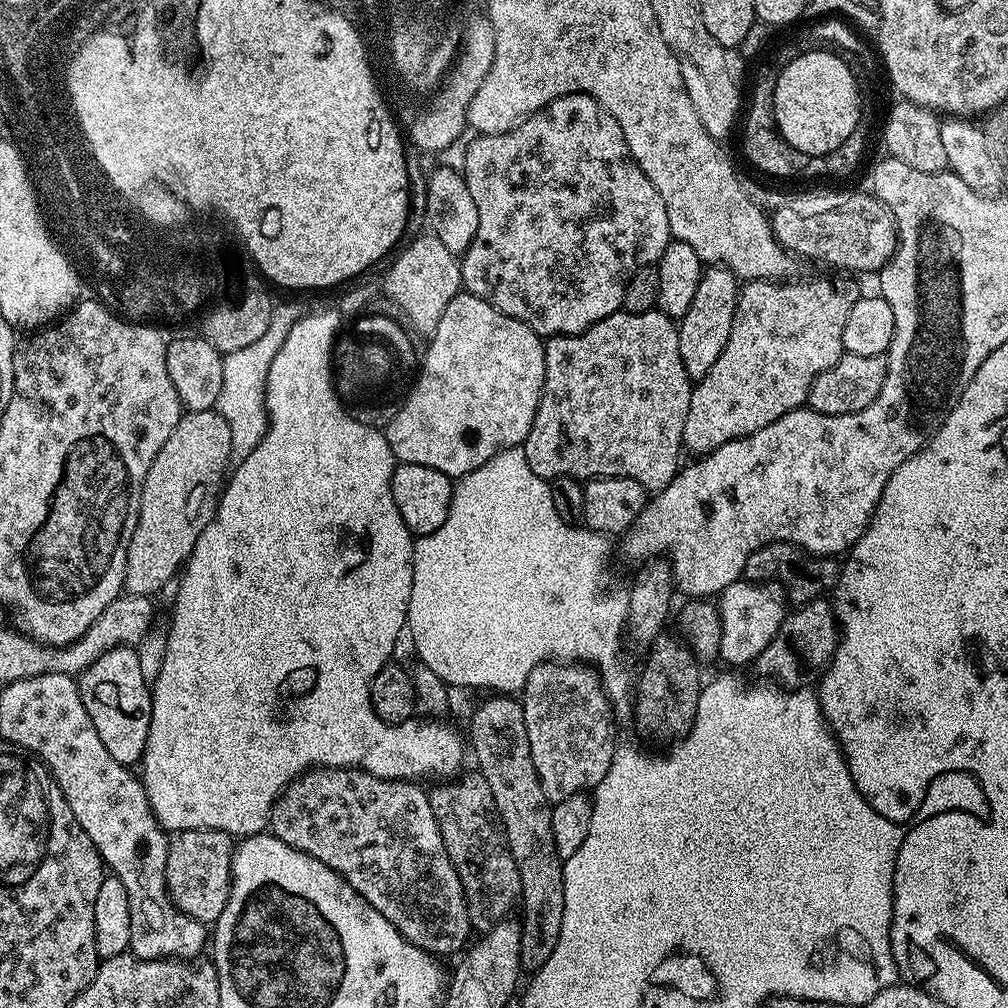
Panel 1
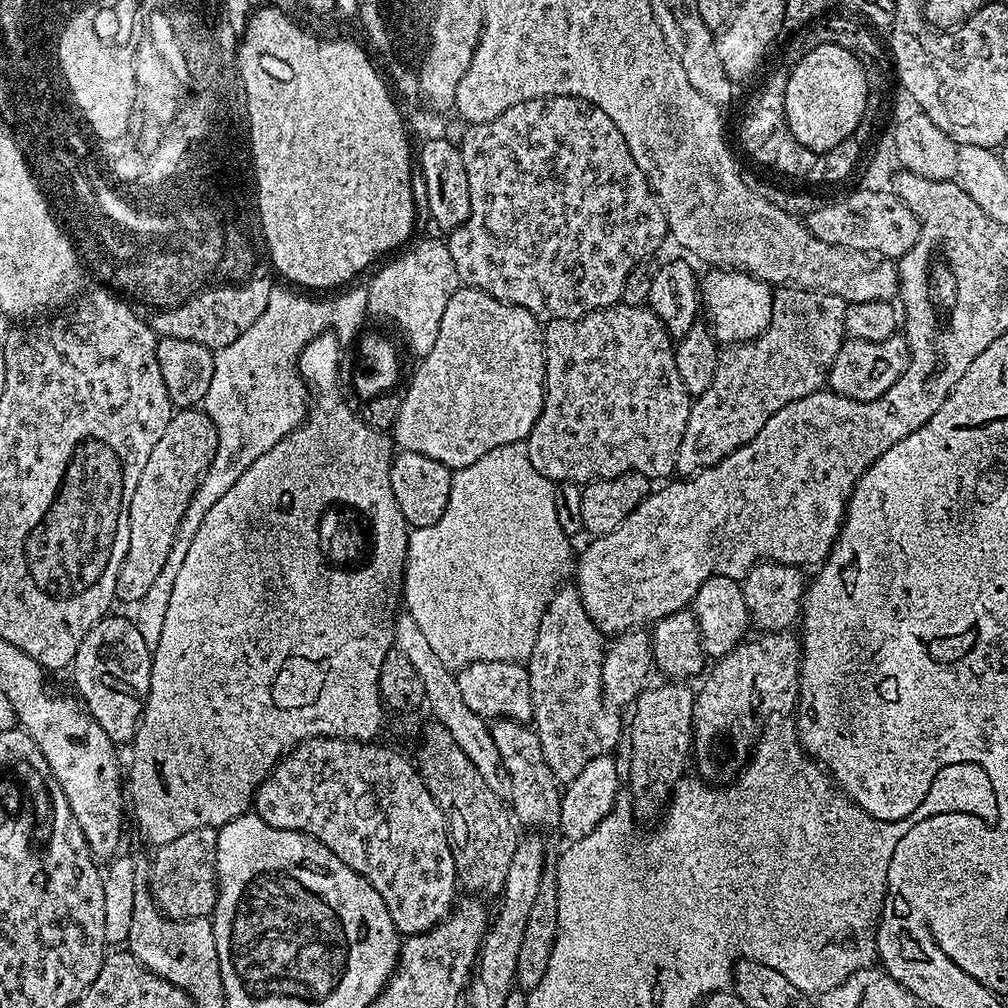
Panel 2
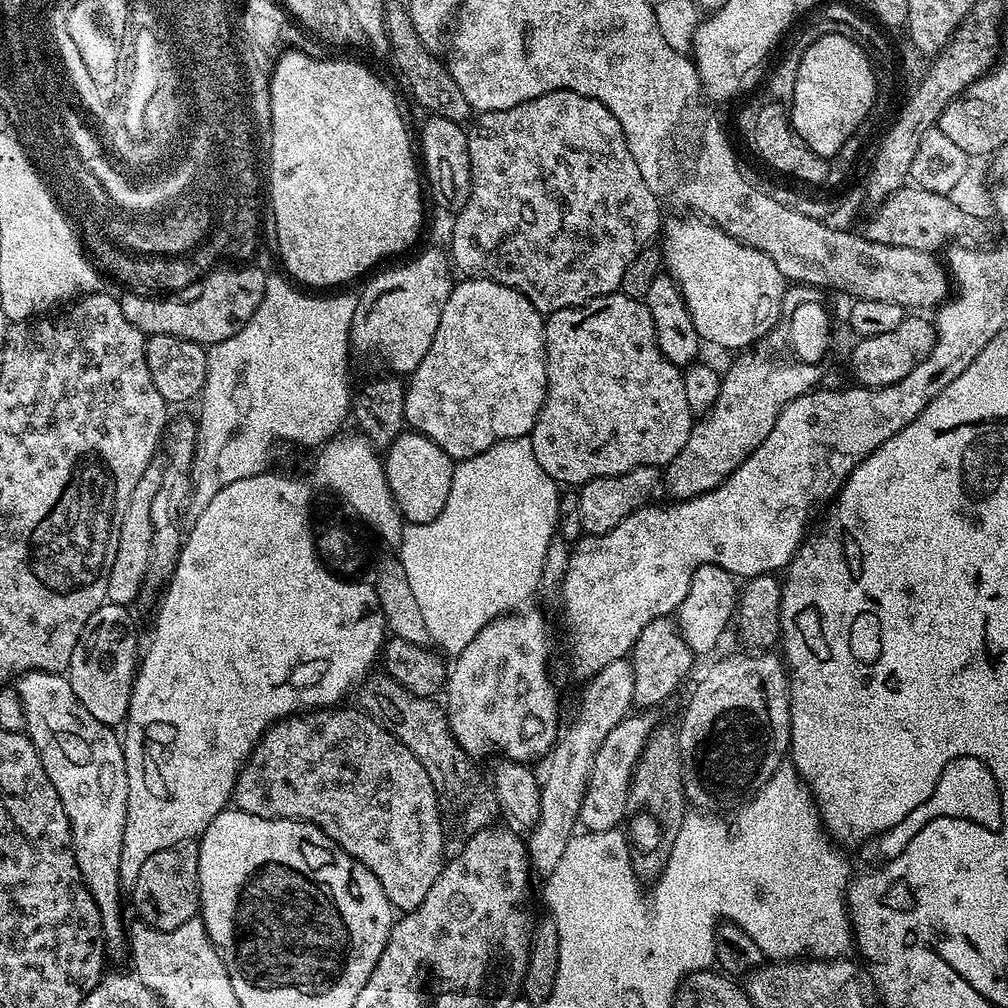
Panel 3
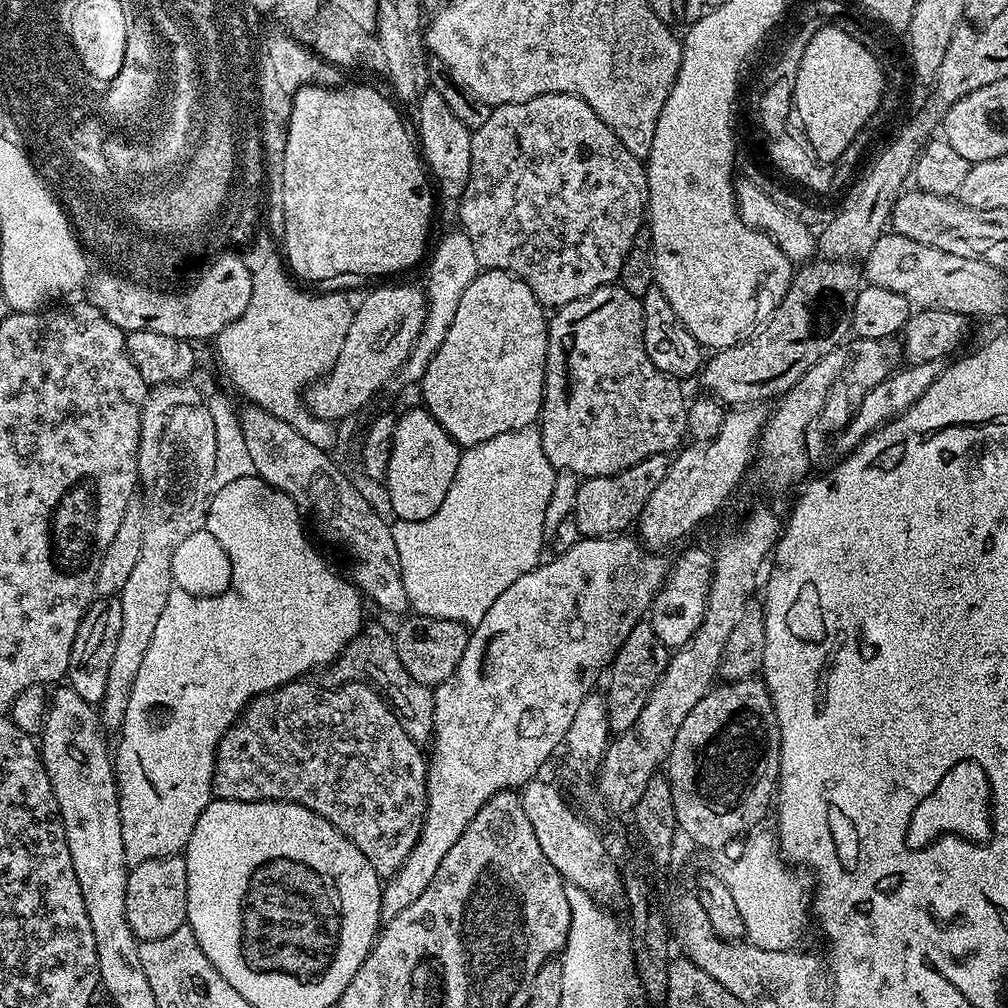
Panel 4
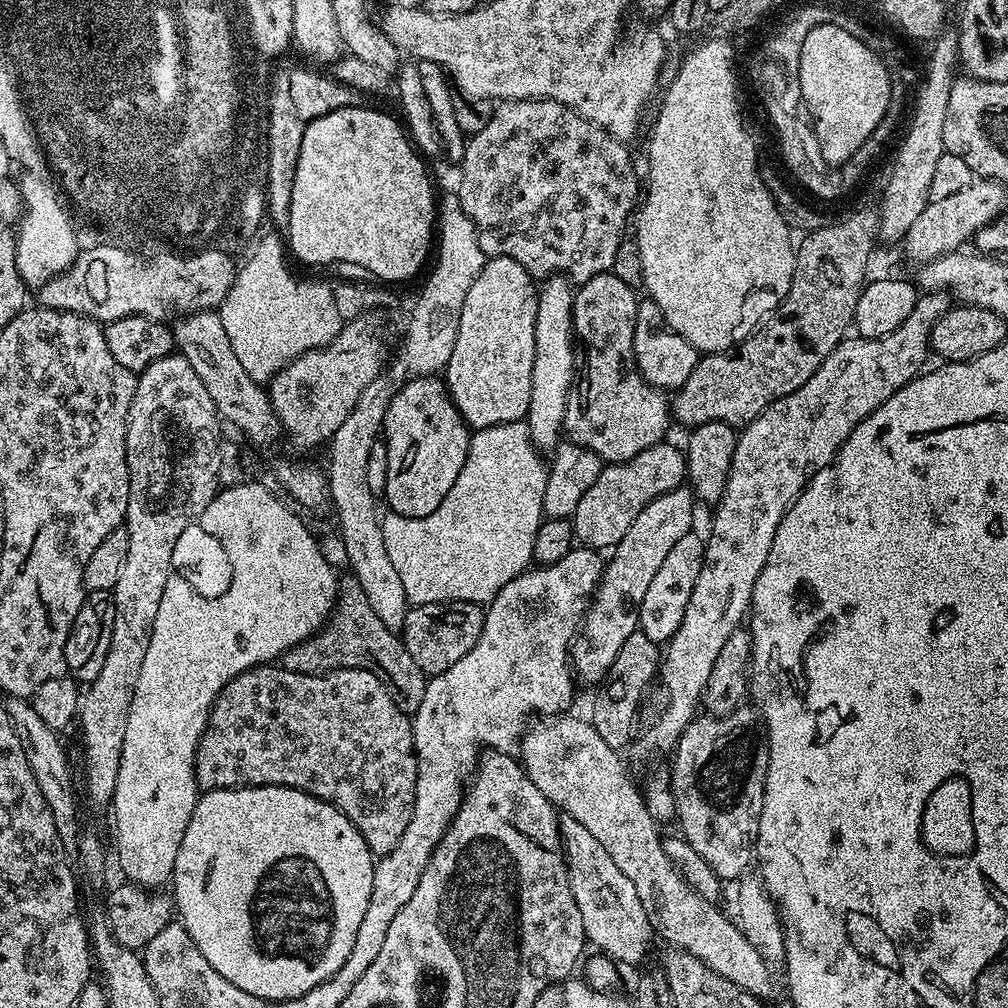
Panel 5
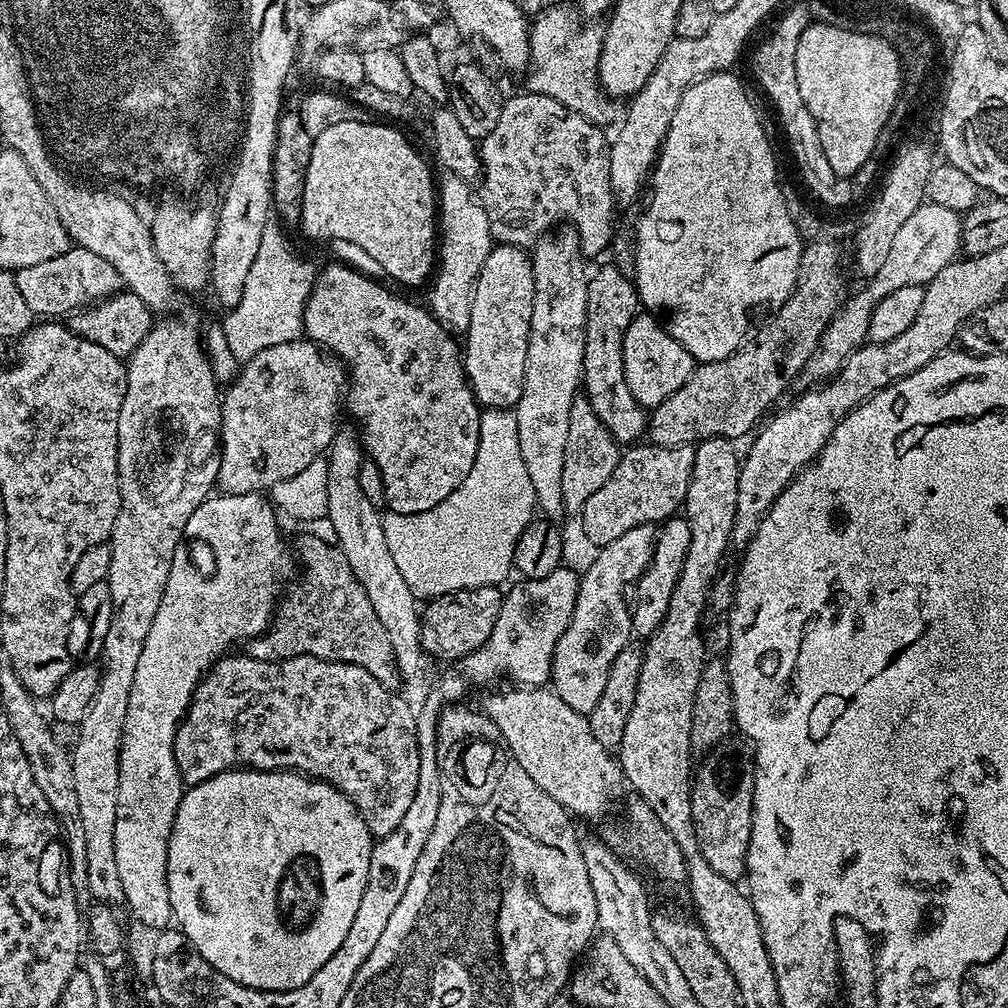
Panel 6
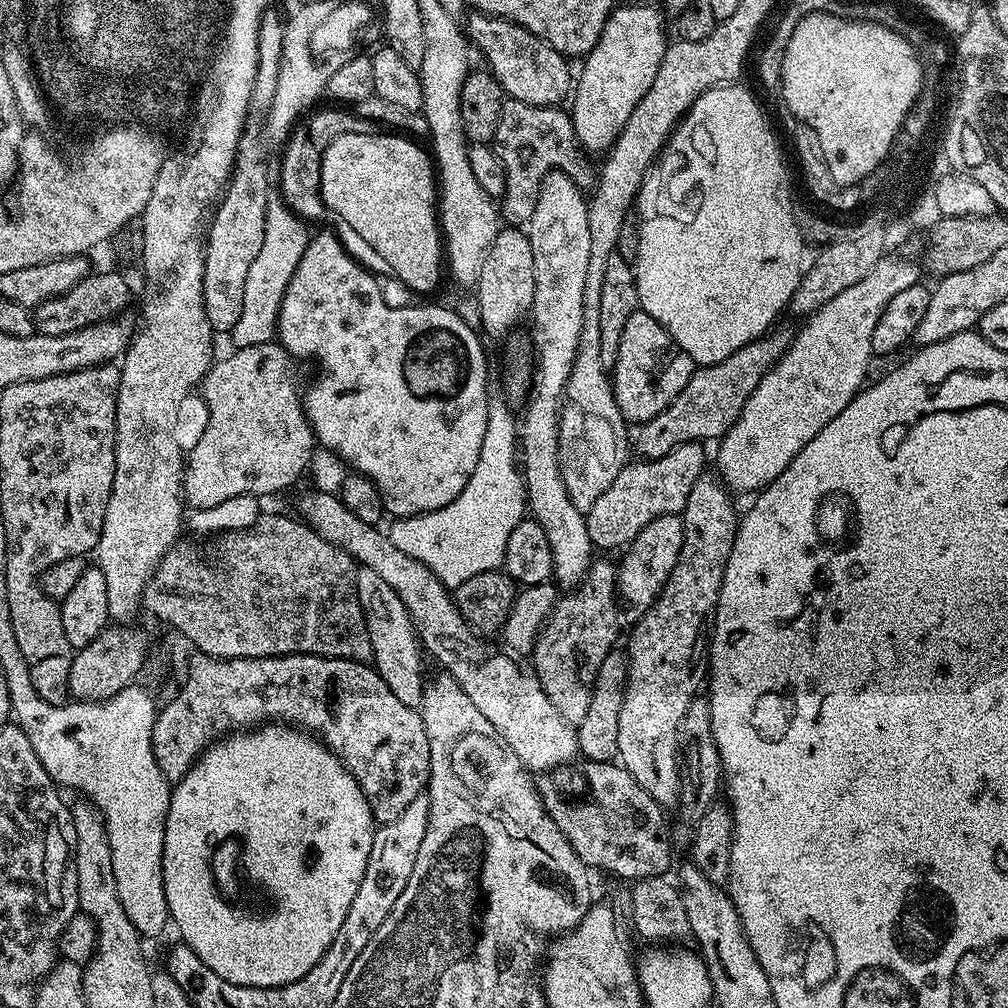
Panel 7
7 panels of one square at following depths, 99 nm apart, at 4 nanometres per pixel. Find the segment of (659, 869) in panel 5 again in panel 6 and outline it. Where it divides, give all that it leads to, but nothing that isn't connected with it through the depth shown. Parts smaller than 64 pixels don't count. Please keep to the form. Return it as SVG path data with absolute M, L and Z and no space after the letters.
M508 686L501 692L492 692L484 700L482 711L490 717L494 726L498 726L500 739L506 745L512 757L558 802L563 808L567 808L573 817L579 816L604 816L608 807L616 800L616 795L622 788L622 773L620 765L614 759L613 753L602 747L598 738L588 725L588 717L585 713L570 710L566 702L562 702L560 695L548 686Z

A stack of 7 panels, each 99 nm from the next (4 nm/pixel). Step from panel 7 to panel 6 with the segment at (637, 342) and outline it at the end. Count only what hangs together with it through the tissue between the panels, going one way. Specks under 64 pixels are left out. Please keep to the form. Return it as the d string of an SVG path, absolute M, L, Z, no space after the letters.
M638 314L633 318L624 335L624 373L630 394L634 394L643 408L651 410L666 402L666 398L690 378L693 367L691 354L664 329L657 317Z

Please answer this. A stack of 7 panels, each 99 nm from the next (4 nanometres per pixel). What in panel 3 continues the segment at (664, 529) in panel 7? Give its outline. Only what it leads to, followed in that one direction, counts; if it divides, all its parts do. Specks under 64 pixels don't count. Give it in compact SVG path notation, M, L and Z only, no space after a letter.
M703 564L694 570L690 590L682 598L679 608L674 613L674 623L679 629L680 637L697 657L704 656L716 648L724 627L731 625L738 599L738 580L732 573L722 570L717 564Z

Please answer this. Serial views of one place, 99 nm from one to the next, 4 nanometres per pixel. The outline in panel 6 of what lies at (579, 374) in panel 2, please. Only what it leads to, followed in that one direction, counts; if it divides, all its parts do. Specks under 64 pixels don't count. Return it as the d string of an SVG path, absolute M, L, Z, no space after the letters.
M605 266L591 273L586 294L586 350L584 351L584 374L582 392L588 397L594 414L610 430L610 434L621 445L628 446L639 441L646 432L646 409L630 394L630 386L626 386L624 373L624 335L630 322L638 315L638 297L635 283L623 276L618 269Z

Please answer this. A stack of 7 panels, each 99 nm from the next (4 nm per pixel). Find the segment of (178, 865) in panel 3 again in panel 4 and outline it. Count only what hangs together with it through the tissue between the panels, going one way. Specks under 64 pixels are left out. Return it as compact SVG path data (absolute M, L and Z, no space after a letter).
M183 855L164 856L160 860L147 860L129 871L126 882L126 922L136 939L166 938L174 930L185 927L186 914L186 862Z

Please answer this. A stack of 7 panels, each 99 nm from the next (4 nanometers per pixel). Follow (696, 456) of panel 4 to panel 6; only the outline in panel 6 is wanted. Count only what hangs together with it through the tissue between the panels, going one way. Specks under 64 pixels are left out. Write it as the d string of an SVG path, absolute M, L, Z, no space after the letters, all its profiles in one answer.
M643 524L626 530L626 534L614 538L614 542L599 545L596 557L580 576L578 594L574 602L574 614L554 646L551 687L575 712L590 713L598 706L606 678L618 650L633 639L632 614L630 611L630 586L635 585L641 574L648 569L656 545L657 525Z

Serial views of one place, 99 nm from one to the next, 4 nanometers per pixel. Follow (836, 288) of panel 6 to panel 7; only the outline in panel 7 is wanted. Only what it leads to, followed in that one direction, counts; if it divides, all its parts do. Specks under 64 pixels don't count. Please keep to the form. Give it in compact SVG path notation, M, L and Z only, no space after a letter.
M773 329L763 338L742 346L742 350L734 350L734 354L730 354L730 358L726 358L722 362L697 367L692 373L690 382L686 382L686 386L678 394L678 398L674 398L670 402L670 406L666 406L666 410L662 410L662 414L658 414L639 425L638 431L640 433L637 436L635 433L634 436L635 451L637 448L640 451L637 453L643 459L653 460L654 458L662 458L662 454L670 454L670 450L683 444L709 442L708 440L716 442L723 438L730 430L730 426L734 426L738 414L742 414L742 406L746 406L746 398L750 398L750 394L754 394L754 386L758 386L764 373L770 371L780 361L785 350L791 344L791 331L778 329Z

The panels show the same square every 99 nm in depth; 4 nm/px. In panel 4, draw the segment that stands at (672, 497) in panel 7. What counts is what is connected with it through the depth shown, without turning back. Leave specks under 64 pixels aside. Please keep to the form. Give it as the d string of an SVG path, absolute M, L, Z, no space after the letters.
M654 454L650 458L642 458L642 462L630 466L618 474L587 477L580 485L576 505L572 511L572 516L575 519L581 537L619 536L627 533L629 531L628 527L631 524L633 527L639 521L640 515L642 514L642 506L646 506L646 501L650 499L650 494L654 494L656 487L662 483L662 478L666 478L666 470L668 469L669 463L670 460L667 455Z

